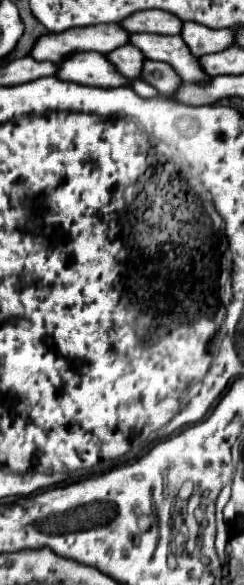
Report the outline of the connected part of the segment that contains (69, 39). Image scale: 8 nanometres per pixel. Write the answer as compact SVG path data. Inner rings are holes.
M88 25L84 29L68 29L68 33L48 33L40 37L30 55L36 61L60 63L82 51L108 55L126 43L130 43L130 33L122 25Z

